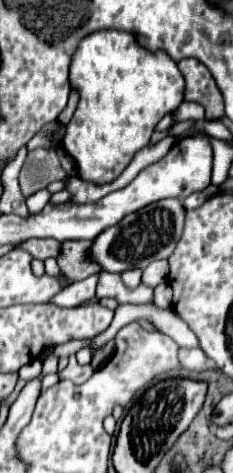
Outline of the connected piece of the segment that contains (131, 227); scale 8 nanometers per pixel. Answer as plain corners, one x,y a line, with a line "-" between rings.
163,199
159,203
151,203
131,215
127,215
121,223
105,229
97,235
97,239
89,247
89,261
101,265
103,271
123,273
127,269
145,269
151,261
169,259
175,251
177,241
183,235
185,225
185,207
179,199

